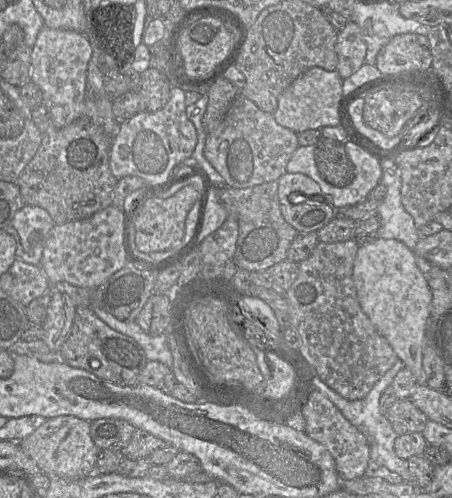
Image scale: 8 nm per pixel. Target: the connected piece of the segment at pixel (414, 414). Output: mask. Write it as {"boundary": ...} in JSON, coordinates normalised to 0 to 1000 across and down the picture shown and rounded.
{"boundary":[[[878,801],[856,823],[854,837],[881,876],[934,869],[947,839],[907,803]]]}

